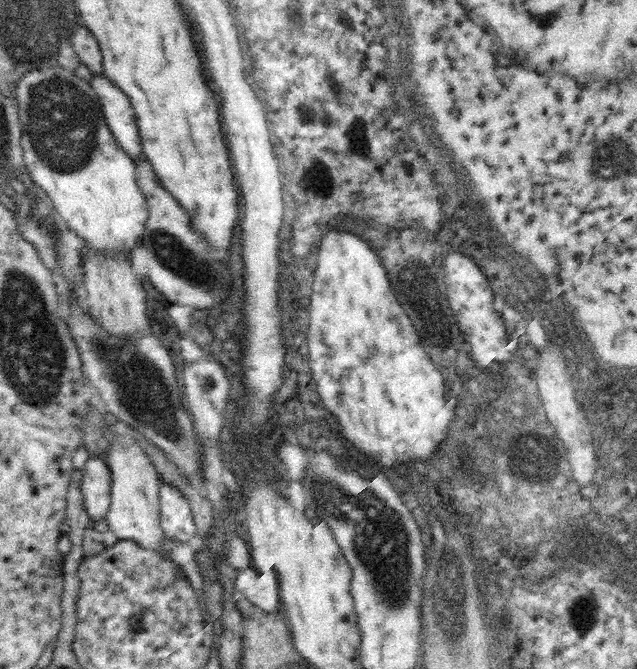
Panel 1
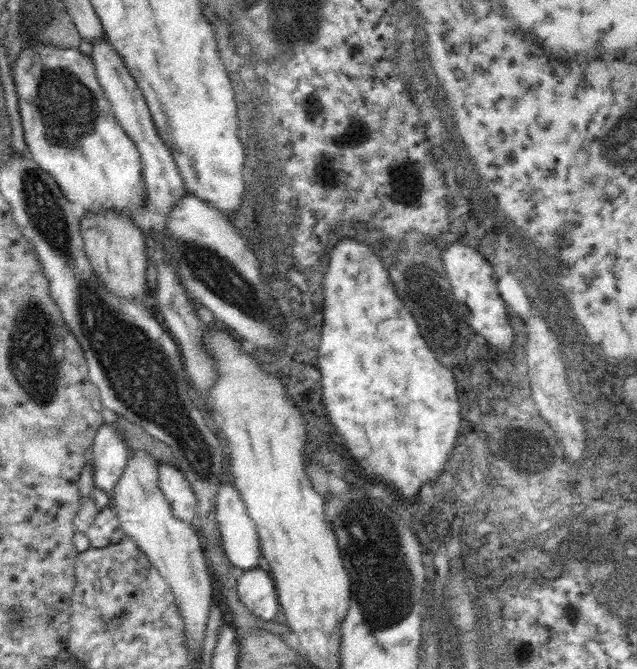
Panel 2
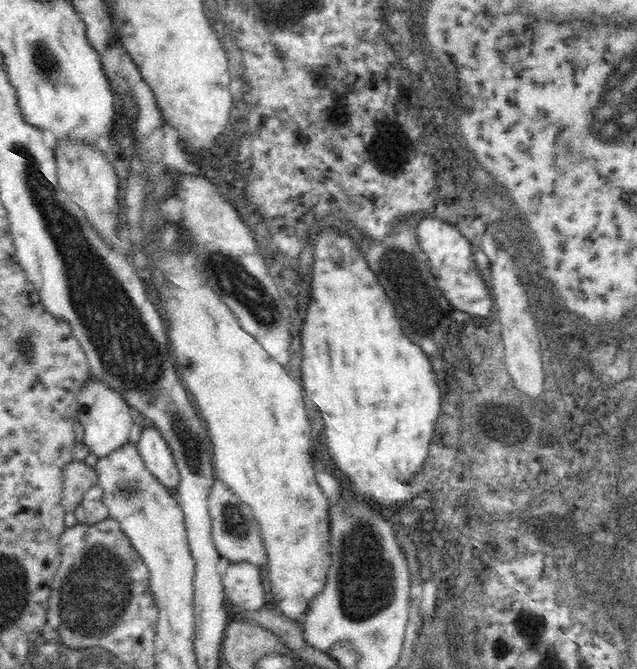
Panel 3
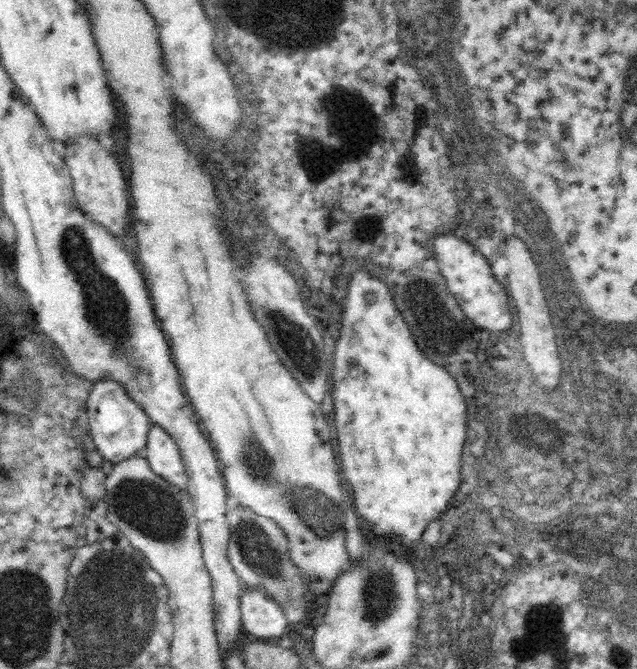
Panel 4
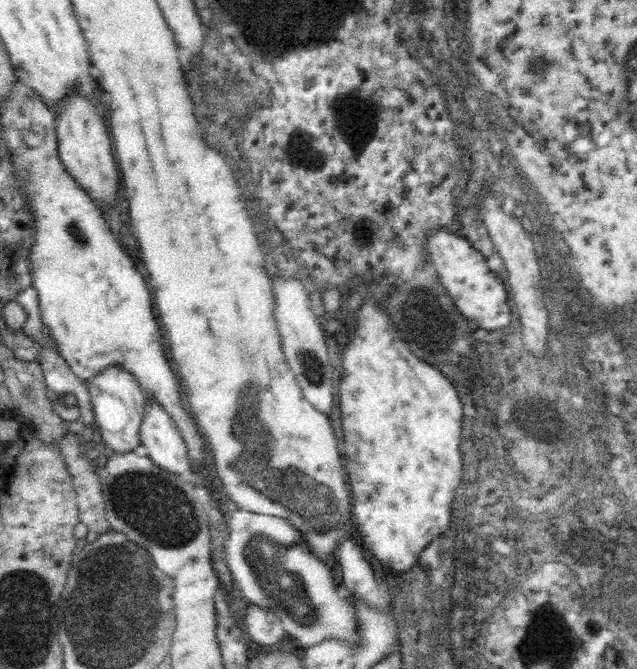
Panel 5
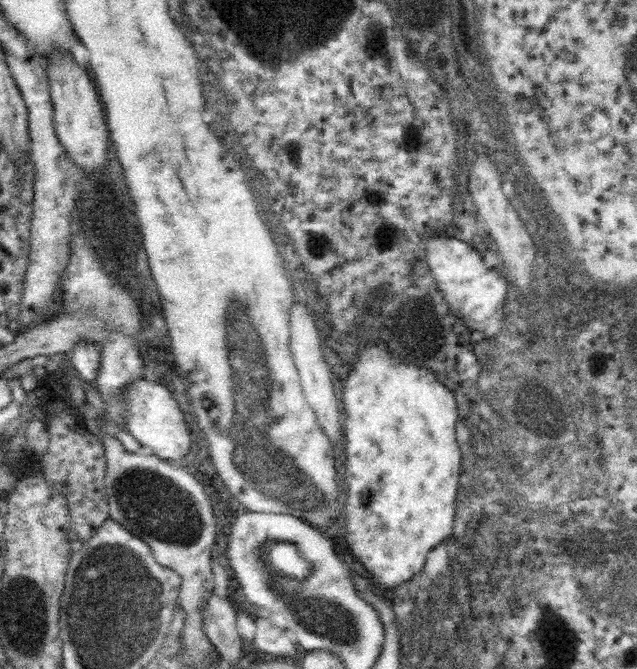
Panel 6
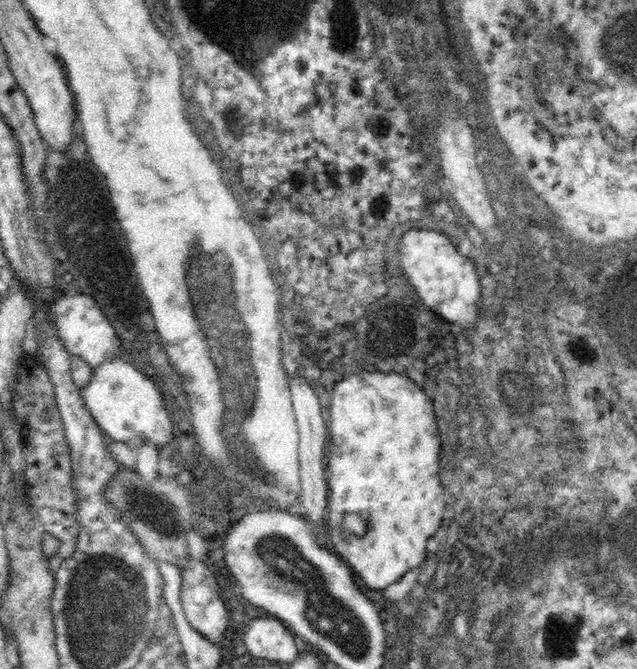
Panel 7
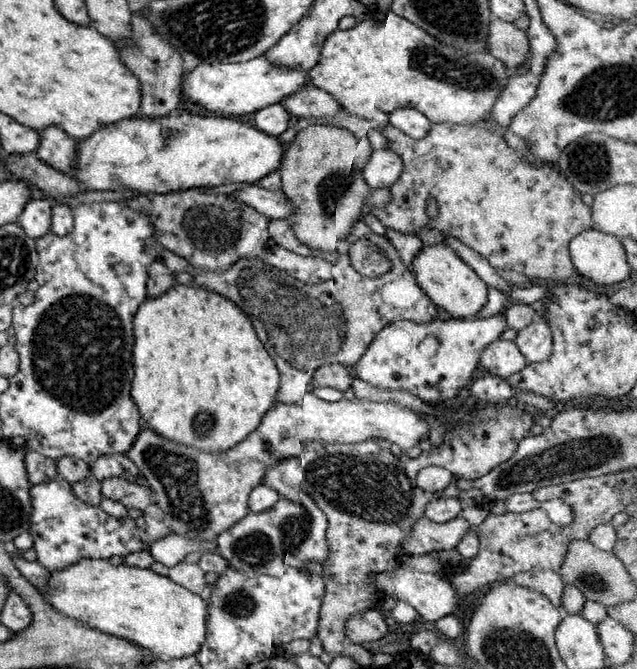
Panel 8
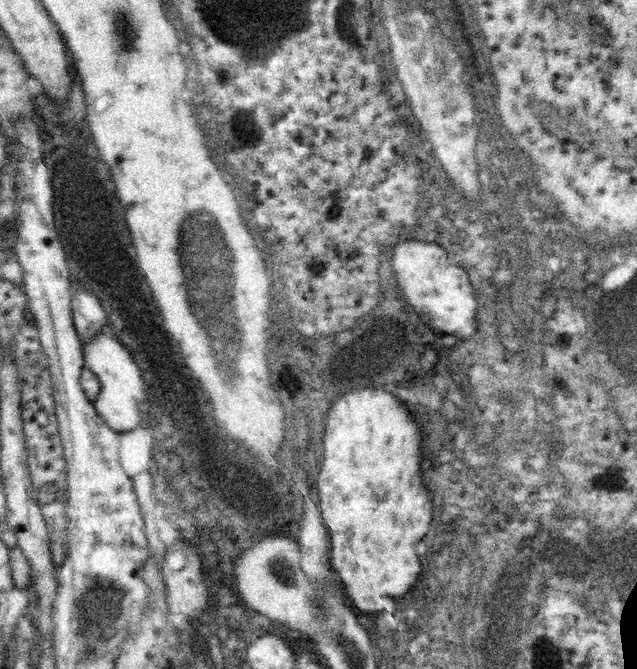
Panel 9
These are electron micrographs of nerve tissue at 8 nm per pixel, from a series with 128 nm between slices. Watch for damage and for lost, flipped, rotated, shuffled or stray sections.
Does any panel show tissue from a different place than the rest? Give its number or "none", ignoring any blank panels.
8

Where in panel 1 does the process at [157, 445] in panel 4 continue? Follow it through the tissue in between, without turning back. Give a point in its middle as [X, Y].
[177, 520]

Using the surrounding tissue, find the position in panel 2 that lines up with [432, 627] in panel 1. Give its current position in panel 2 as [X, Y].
[427, 632]

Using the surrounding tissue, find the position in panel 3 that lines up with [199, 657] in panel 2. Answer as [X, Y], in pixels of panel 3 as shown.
[181, 640]

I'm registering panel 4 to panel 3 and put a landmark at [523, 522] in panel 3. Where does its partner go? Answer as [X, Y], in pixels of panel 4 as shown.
[553, 540]

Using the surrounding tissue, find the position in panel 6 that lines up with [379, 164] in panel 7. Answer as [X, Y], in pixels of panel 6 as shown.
[404, 170]

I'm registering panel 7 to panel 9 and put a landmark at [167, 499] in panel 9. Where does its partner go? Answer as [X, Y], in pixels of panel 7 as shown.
[168, 489]

